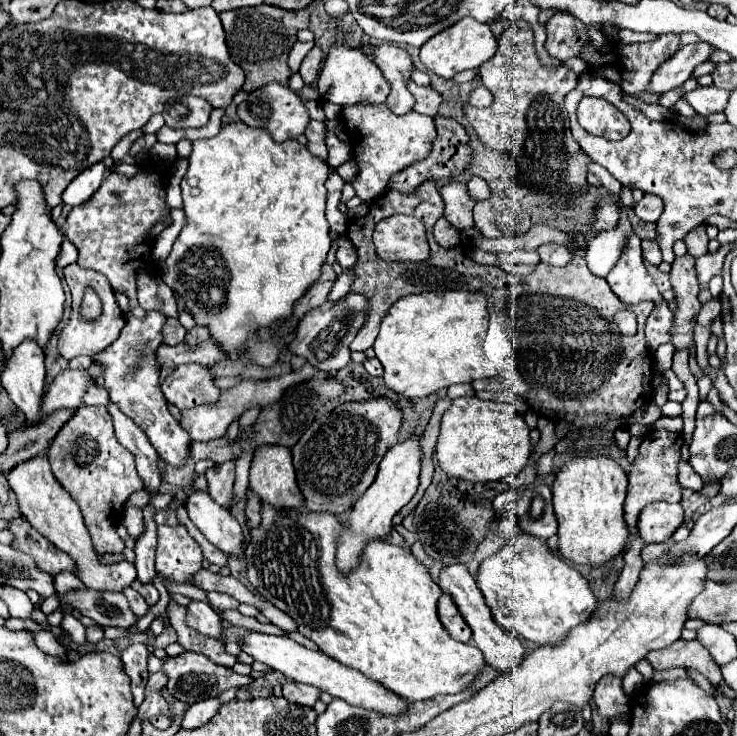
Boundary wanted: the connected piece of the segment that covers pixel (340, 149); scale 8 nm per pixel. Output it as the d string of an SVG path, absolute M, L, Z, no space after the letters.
M326 132L326 146L328 146L328 164L330 166L340 166L344 164L346 160L352 158L352 150L350 150L350 142L348 140L342 140L334 134L334 132Z

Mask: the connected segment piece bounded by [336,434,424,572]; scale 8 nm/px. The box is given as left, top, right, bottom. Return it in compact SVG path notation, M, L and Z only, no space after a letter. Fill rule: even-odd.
M410 434L408 440L392 446L384 460L380 462L378 476L374 484L364 492L364 496L356 502L356 506L350 512L350 518L346 522L348 532L340 536L340 546L338 546L338 566L342 572L348 572L360 562L360 552L362 546L366 546L368 540L384 540L392 528L392 518L400 512L402 506L406 506L412 496L418 490L418 478L422 470L422 446L420 446L420 434Z

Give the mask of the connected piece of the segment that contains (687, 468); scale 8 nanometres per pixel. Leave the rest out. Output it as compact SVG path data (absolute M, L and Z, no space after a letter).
M680 460L678 462L678 480L680 480L680 486L682 488L690 488L694 492L700 492L702 490L700 476L692 470L692 466L686 460Z

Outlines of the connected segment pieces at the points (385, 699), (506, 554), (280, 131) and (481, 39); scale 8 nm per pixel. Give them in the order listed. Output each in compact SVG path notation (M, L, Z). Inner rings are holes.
M246 632L244 636L240 636L238 644L240 644L242 652L246 652L254 660L270 666L272 670L282 672L290 680L312 684L312 686L316 686L316 688L332 694L334 698L342 698L342 700L350 702L352 706L376 710L380 714L400 714L406 708L406 702L402 698L398 698L396 694L390 694L380 682L364 678L364 674L360 674L358 670L348 668L348 666L332 660L324 652L308 650L308 648L300 646L298 642L294 642L290 638L270 636L270 634L262 634L262 632Z
M516 532L496 554L480 562L476 582L486 600L486 606L492 612L494 622L504 630L516 632L522 638L536 644L558 644L568 634L568 630L572 630L580 622L586 622L596 610L596 598L590 592L588 582L574 570L574 566L554 556L546 540L540 540L524 532Z
M270 82L266 86L250 92L248 100L244 100L238 106L238 118L242 122L246 122L248 126L270 130L270 134L272 134L272 138L276 138L276 142L284 142L284 140L288 140L288 136L298 138L300 134L304 134L304 130L310 122L308 108L306 108L300 92L292 90L290 86L280 86L278 82Z
M462 18L456 22L450 30L442 30L440 34L432 36L422 48L420 48L420 60L426 66L426 70L442 76L452 78L454 74L462 70L476 70L480 64L490 60L498 48L498 42L490 30L488 24L480 24L474 18Z

